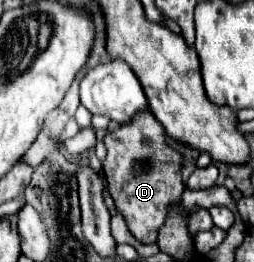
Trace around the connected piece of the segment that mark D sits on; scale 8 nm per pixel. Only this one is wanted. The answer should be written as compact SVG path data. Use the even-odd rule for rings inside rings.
M141 112L141 116L135 116L129 120L129 124L123 124L117 130L107 132L103 138L107 146L107 158L103 162L103 170L107 176L107 184L117 208L117 214L123 216L129 232L143 244L155 244L159 228L165 222L167 206L177 202L183 194L181 184L181 156L173 148L165 144L165 130L161 124L147 112ZM149 158L151 170L149 172L137 172L137 160Z

